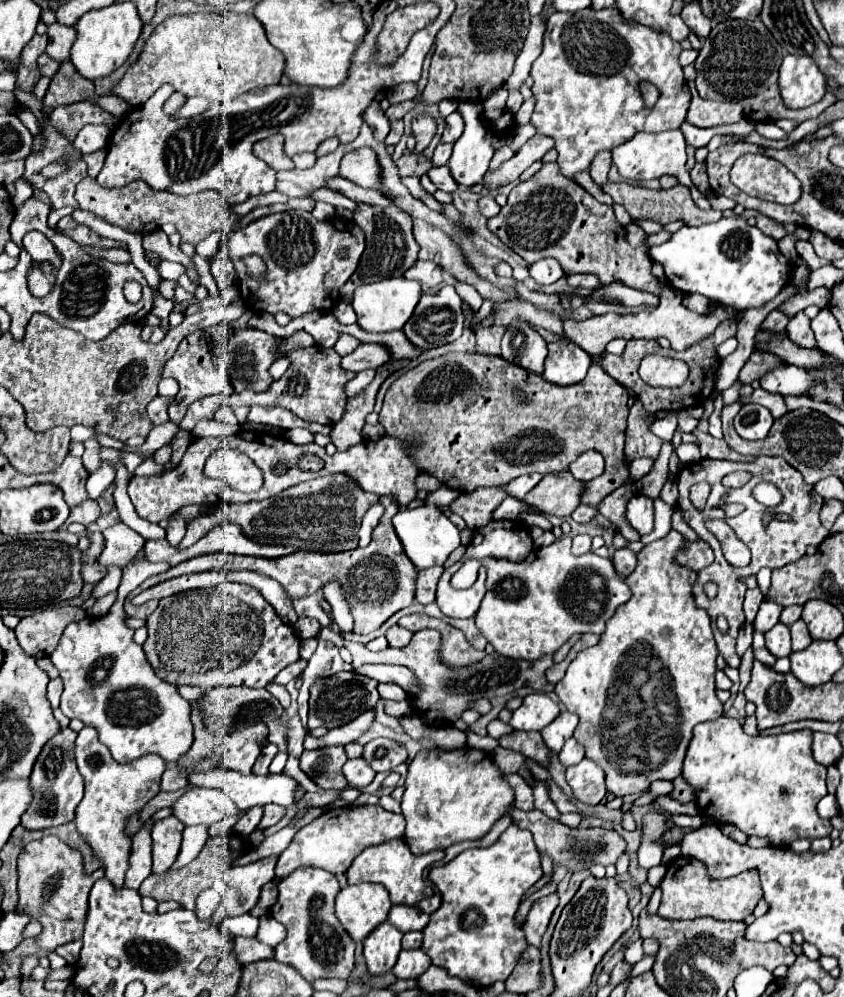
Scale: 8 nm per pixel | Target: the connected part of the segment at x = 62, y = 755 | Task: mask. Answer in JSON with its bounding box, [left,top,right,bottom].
[22,727,82,829]

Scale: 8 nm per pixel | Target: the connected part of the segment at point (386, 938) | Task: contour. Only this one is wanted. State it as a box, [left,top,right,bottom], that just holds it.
[364,921,402,975]

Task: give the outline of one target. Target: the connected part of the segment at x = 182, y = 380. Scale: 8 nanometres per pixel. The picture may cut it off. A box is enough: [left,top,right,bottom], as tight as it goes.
[162,331,234,423]

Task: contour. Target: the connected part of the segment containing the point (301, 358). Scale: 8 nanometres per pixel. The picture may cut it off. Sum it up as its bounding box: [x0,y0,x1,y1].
[228,345,354,425]

